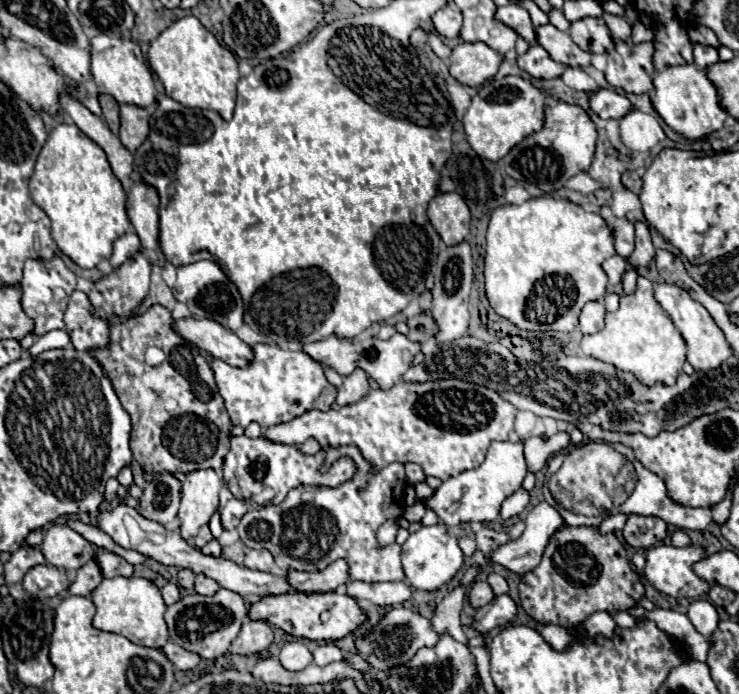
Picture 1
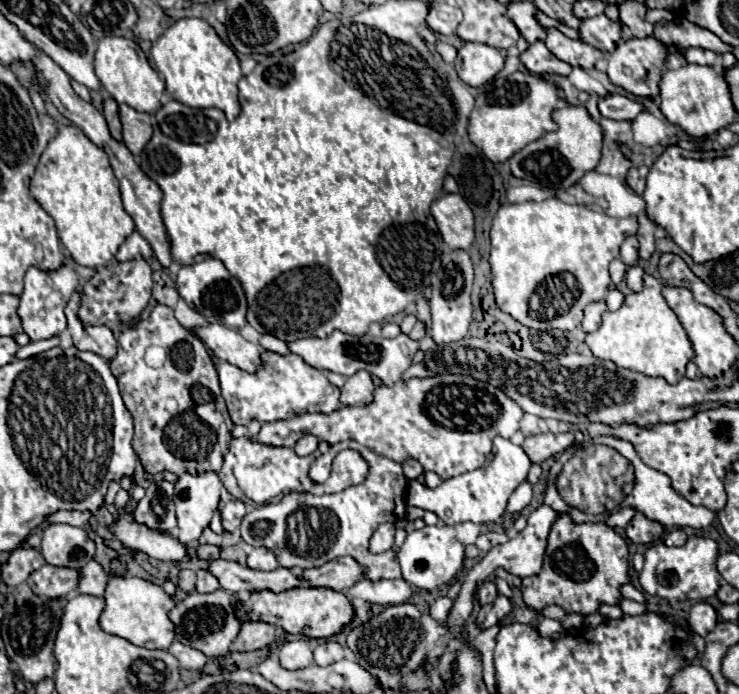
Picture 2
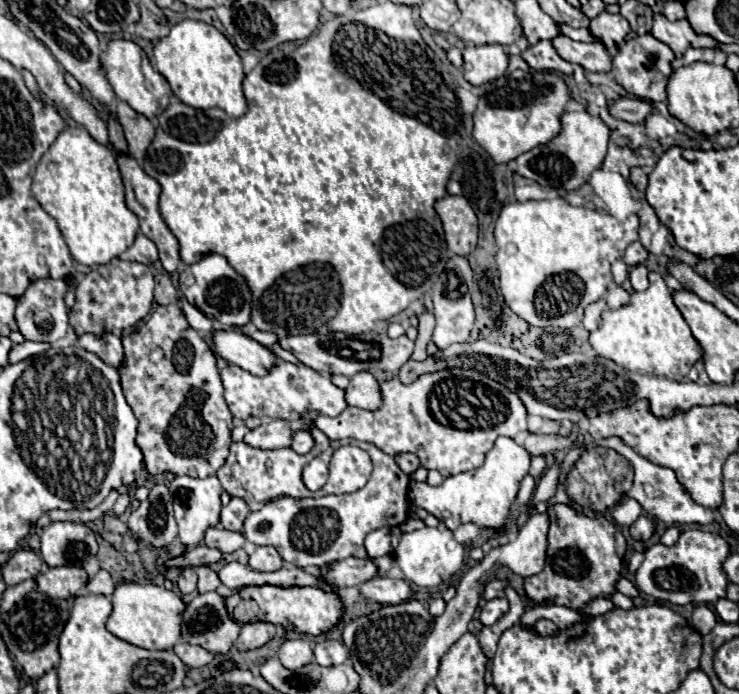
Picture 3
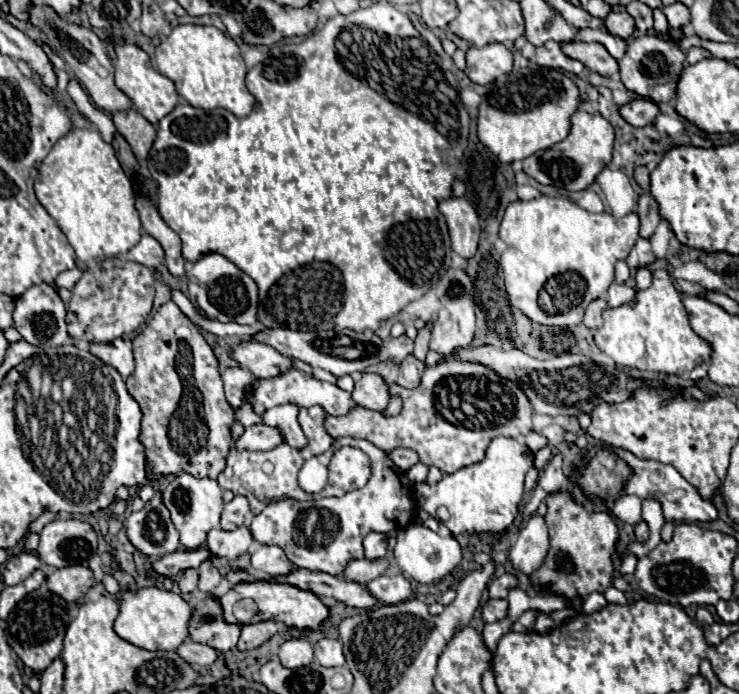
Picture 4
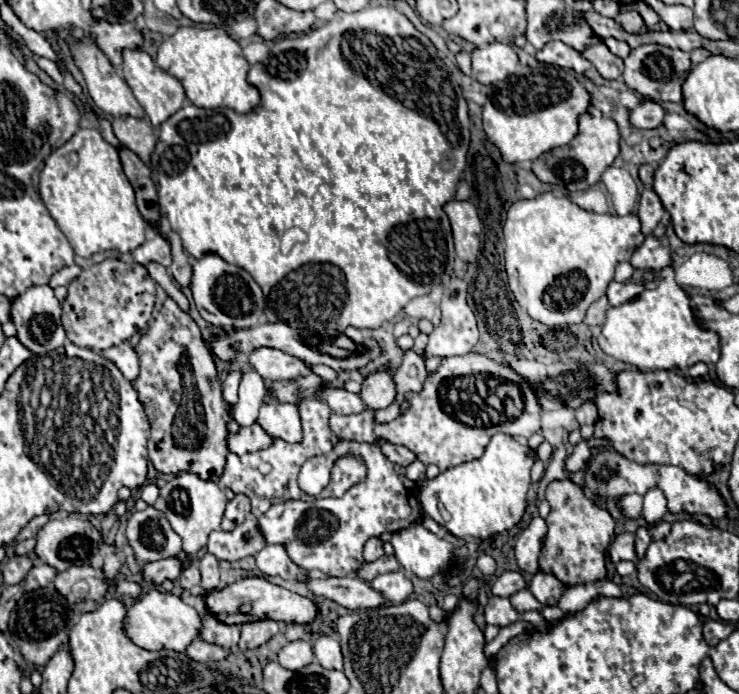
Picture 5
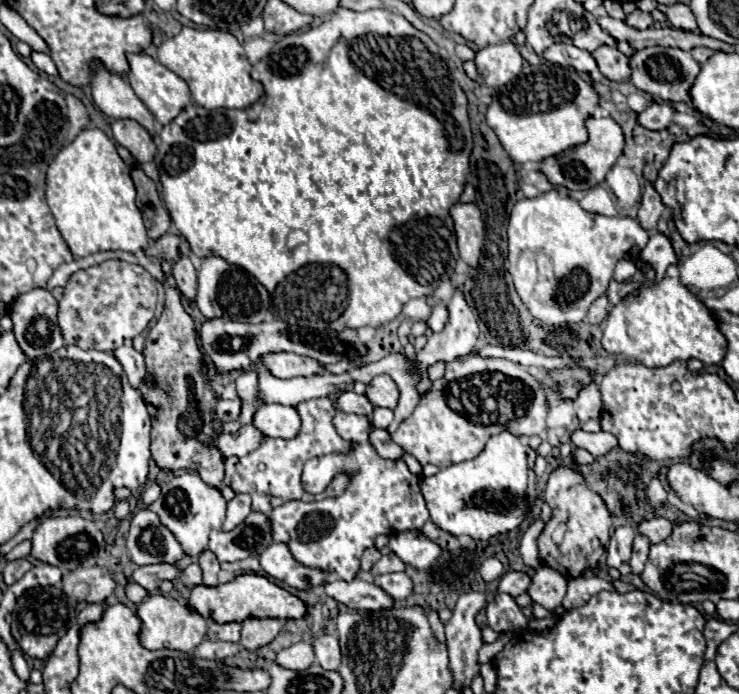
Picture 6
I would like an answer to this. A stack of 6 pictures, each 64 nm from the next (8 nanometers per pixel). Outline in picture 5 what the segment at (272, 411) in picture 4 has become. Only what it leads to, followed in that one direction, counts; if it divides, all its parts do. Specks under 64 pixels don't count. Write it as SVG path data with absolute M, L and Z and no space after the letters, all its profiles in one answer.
M266 402L260 408L260 416L256 420L272 438L282 438L286 442L300 442L302 428L296 404L280 404Z

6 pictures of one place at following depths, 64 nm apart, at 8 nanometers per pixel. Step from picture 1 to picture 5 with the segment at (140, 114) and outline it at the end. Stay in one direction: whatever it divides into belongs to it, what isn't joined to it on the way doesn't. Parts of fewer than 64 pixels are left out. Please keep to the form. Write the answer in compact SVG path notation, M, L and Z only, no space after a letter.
M120 116L120 118L112 120L112 130L124 148L138 154L138 158L144 164L150 162L156 138L154 138L154 130L152 130L148 120L138 120L132 116Z

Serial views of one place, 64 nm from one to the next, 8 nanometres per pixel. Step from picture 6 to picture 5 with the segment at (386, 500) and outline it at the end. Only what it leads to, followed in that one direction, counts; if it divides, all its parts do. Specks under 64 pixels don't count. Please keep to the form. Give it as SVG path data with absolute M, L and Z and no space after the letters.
M340 440L332 452L304 462L298 476L300 488L304 492L320 492L320 488L326 488L336 460L348 454L366 464L366 480L354 484L342 498L320 498L312 504L302 500L286 500L272 504L270 510L258 518L266 542L282 544L290 558L306 572L324 572L336 578L352 576L364 562L362 548L370 538L378 538L384 532L404 530L424 518L418 498L418 484L404 474L404 466L390 462L376 444Z

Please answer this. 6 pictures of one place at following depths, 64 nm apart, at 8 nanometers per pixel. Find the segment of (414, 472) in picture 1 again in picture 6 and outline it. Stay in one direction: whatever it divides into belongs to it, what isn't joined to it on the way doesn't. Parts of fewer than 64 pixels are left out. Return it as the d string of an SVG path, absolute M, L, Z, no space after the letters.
M370 426L370 444L376 448L376 452L382 458L390 458L390 460L400 460L404 456L404 450L390 438L388 430Z

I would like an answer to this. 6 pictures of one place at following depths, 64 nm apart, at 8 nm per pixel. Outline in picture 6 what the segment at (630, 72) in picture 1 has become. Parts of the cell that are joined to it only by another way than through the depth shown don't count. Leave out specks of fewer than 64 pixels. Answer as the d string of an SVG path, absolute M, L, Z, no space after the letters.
M652 46L652 48L642 48L638 50L632 58L632 78L630 82L644 90L650 92L652 96L660 96L662 100L668 102L690 102L690 90L692 84L700 72L700 64L692 58L690 52L680 50L680 48L664 48L664 46Z

